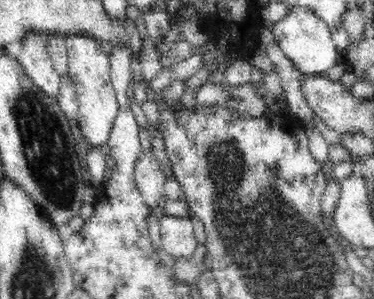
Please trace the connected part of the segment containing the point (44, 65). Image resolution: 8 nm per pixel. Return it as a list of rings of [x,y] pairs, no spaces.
[[[45,33],[27,35],[26,39],[20,42],[21,50],[16,58],[33,86],[49,99],[58,102],[62,77],[54,69],[54,64],[47,54],[46,46],[49,39],[50,35]]]

